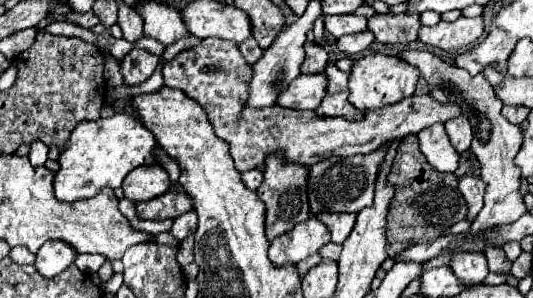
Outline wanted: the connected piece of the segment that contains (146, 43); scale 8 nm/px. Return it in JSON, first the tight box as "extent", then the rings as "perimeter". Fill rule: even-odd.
{"extent":[133,37,165,56],"perimeter":[[[148,37],[141,38],[135,42],[133,46],[134,48],[145,49],[149,52],[152,52],[152,54],[156,54],[157,56],[162,56],[165,51],[165,47],[162,44]]]}

